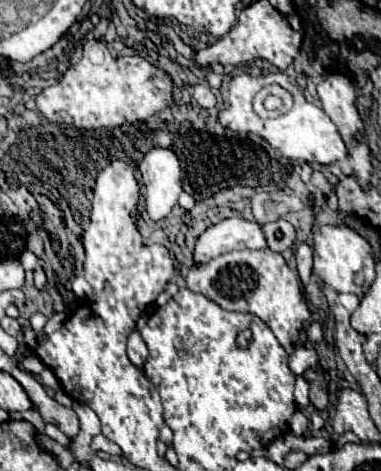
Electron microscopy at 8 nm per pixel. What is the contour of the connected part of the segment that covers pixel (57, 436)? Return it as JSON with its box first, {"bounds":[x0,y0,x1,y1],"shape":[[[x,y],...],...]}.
{"bounds":[45,423,70,449],"shape":[[[47,423],[45,427],[45,434],[54,439],[60,445],[62,445],[65,449],[70,448],[70,438],[64,435],[56,425]]]}

